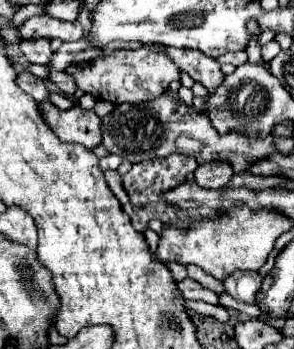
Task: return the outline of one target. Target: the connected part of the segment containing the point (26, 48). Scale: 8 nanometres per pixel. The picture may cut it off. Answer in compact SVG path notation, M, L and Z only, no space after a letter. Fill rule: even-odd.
M37 37L37 39L27 39L27 41L21 41L21 51L23 55L27 57L27 61L31 63L39 63L39 65L45 65L51 61L53 57L53 51L51 51L51 39L47 37Z

